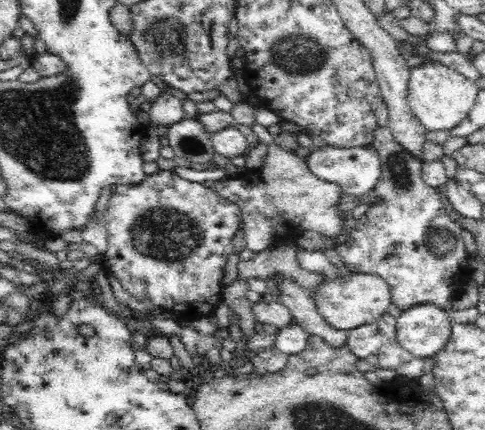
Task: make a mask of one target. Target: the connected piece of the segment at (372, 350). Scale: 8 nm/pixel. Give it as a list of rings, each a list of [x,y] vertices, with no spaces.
[[[376,324],[362,325],[346,331],[346,347],[359,359],[377,355],[382,344],[389,339],[380,334]]]

